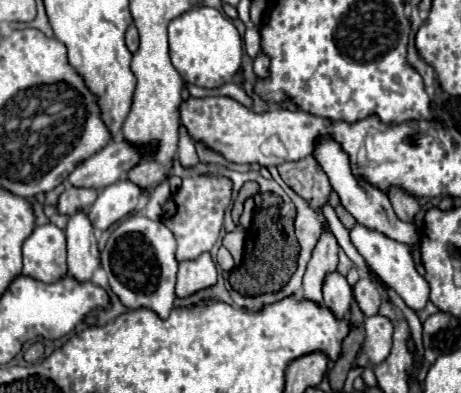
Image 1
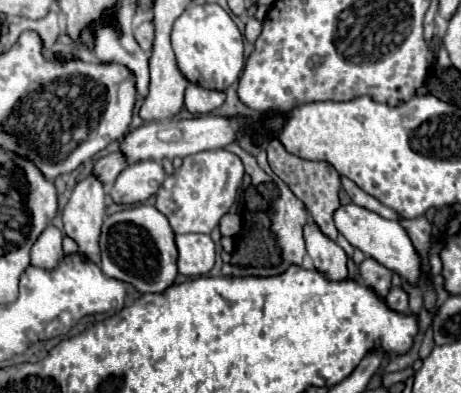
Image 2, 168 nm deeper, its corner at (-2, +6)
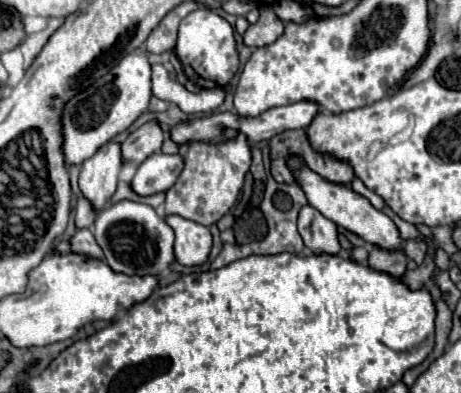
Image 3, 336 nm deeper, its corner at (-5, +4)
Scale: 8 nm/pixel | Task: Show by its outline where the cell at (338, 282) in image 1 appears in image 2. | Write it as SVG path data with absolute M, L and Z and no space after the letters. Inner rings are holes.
M308 220L304 226L304 242L306 252L314 262L314 268L326 274L328 280L344 280L348 276L346 270L346 252L322 230L318 230L318 224Z

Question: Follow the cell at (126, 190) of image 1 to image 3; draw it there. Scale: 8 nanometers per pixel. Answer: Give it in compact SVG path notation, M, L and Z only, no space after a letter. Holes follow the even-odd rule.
M153 154L145 162L139 164L131 188L139 196L153 196L159 192L167 192L177 176L181 174L183 168L183 158L179 154Z

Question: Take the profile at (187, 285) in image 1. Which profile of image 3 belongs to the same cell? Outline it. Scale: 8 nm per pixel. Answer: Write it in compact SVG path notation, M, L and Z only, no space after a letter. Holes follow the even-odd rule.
M165 216L175 230L175 258L183 266L201 266L209 260L213 240L209 228L181 216Z

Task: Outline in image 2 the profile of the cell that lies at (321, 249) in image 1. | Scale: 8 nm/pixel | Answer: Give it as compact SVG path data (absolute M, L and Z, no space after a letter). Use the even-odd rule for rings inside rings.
M270 138L268 144L266 144L266 152L268 152L268 164L272 168L272 172L284 180L288 184L288 188L296 194L296 198L300 198L312 220L318 224L318 228L332 240L336 240L338 236L338 230L334 226L334 220L332 220L332 214L334 210L340 206L338 202L338 190L340 190L340 174L334 170L334 166L326 164L326 162L312 162L312 160L304 160L304 158L298 158L290 152L286 152L286 148L276 140L276 138Z

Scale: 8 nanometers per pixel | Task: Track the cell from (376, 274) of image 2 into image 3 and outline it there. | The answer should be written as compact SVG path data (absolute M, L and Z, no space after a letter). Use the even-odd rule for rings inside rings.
M373 248L369 252L369 268L385 272L393 278L401 278L407 268L407 258L403 252L385 252L381 248Z

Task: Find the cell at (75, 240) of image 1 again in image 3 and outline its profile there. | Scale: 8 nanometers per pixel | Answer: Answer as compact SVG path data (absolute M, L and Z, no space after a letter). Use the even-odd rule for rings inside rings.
M115 142L105 144L93 158L83 162L79 190L91 202L95 212L101 212L115 194L121 166L121 148Z

